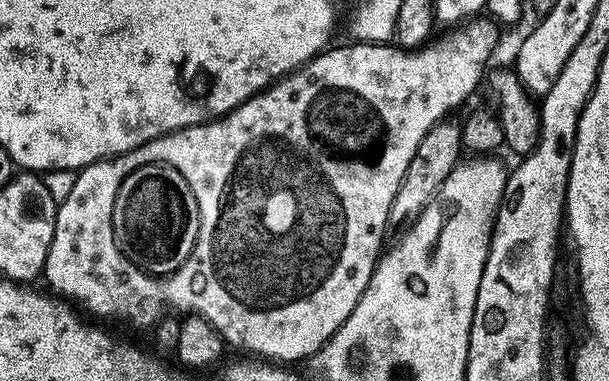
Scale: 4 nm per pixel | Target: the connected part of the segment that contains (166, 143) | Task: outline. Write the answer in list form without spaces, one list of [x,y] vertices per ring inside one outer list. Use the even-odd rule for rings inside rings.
[[[473,18],[445,31],[448,32],[445,36],[437,35],[423,48],[415,50],[405,50],[388,42],[382,44],[347,42],[348,44],[342,45],[341,48],[329,46],[301,68],[271,84],[258,95],[251,96],[249,100],[242,102],[242,106],[227,112],[219,120],[209,120],[206,124],[179,128],[176,132],[168,132],[134,150],[124,152],[121,156],[110,156],[107,160],[96,160],[93,164],[88,164],[76,172],[76,181],[74,187],[70,189],[70,198],[59,201],[54,222],[54,238],[50,242],[50,250],[46,254],[42,273],[43,283],[48,283],[47,287],[57,297],[79,306],[92,318],[117,316],[122,323],[129,324],[132,328],[155,329],[160,321],[165,319],[167,312],[164,311],[173,308],[176,312],[182,312],[181,314],[200,316],[216,328],[225,345],[232,347],[233,344],[234,347],[241,348],[244,351],[241,353],[249,357],[263,358],[268,362],[304,359],[307,361],[327,344],[328,339],[340,329],[342,322],[346,322],[346,318],[368,289],[368,283],[376,269],[376,261],[380,259],[382,249],[385,247],[384,231],[389,231],[390,228],[388,223],[390,206],[398,194],[398,186],[402,186],[406,166],[410,166],[410,158],[414,158],[414,150],[418,150],[418,142],[422,142],[424,135],[451,113],[448,112],[451,108],[458,107],[479,84],[481,87],[486,69],[489,67],[488,59],[491,58],[492,51],[500,40],[499,31],[501,32],[501,29],[495,20]],[[143,164],[169,164],[170,167],[176,168],[175,175],[184,180],[190,186],[190,190],[194,190],[200,202],[200,229],[194,250],[187,262],[177,272],[172,272],[168,276],[154,276],[150,272],[141,272],[136,265],[131,264],[124,257],[114,238],[112,215],[118,186],[122,186],[122,182],[133,174],[139,173],[136,171]]]

